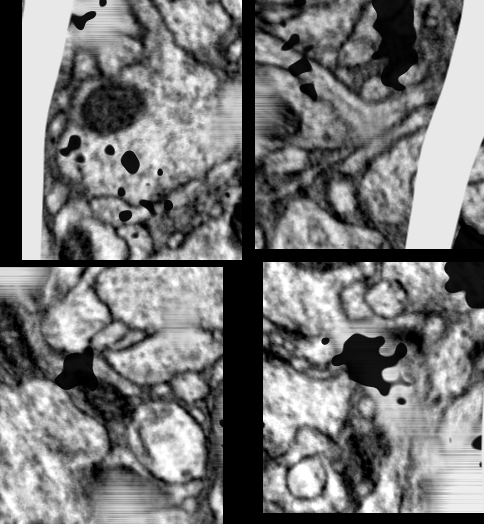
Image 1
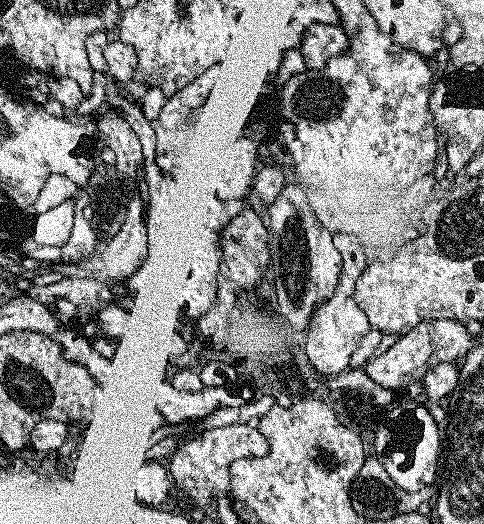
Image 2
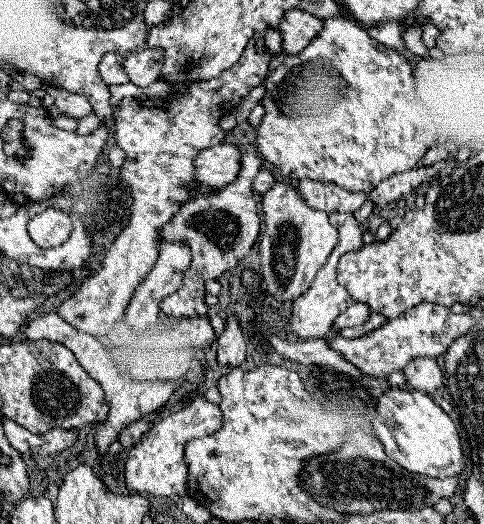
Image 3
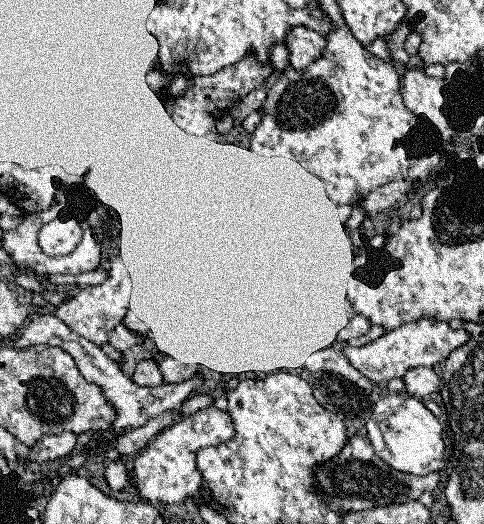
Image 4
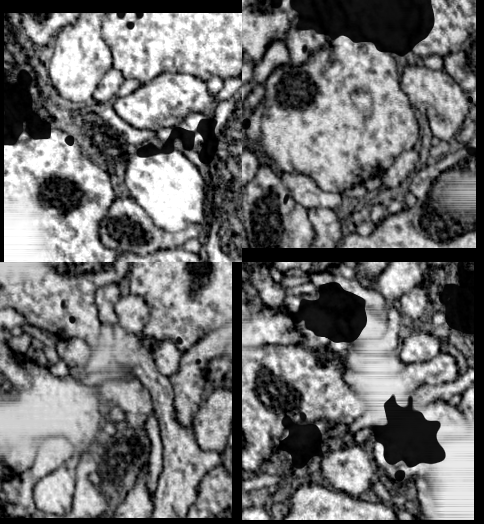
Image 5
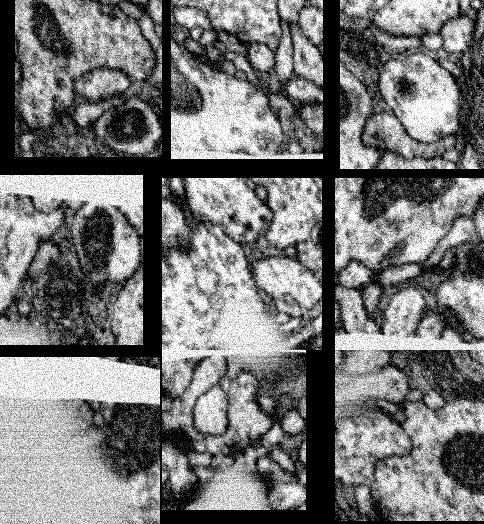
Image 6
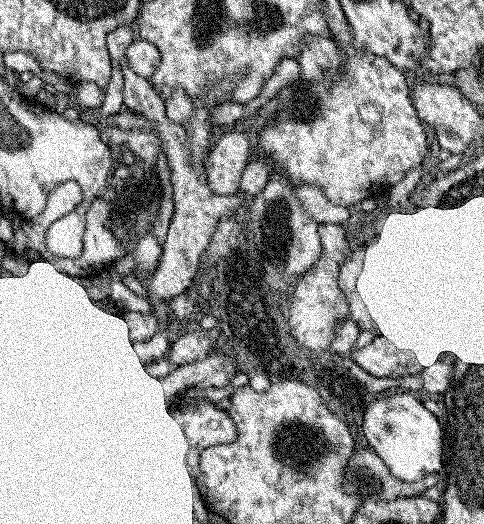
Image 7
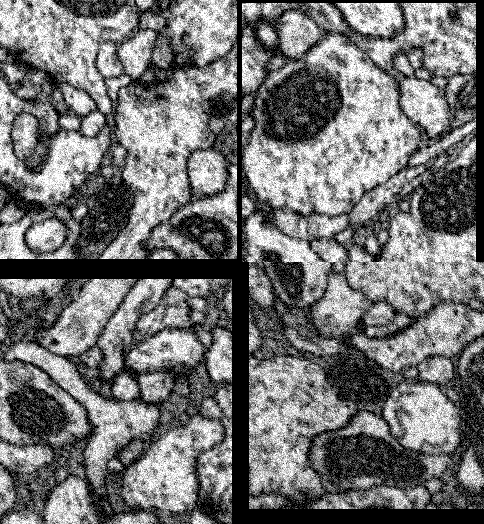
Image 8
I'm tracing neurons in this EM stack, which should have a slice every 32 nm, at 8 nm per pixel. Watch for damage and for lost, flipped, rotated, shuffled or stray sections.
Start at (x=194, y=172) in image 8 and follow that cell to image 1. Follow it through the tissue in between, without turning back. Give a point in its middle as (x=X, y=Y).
(x=461, y=425)

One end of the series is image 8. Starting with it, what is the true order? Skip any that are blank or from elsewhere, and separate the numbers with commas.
8, 3, 4, 1, 2, 5, 7, 6

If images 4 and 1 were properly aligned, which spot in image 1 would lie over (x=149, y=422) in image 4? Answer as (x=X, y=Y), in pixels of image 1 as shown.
(x=371, y=143)

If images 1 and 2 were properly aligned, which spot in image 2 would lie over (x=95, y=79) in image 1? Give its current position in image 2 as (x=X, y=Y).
(x=300, y=72)

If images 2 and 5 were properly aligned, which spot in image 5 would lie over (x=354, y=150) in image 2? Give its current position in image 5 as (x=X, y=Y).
(x=330, y=135)

